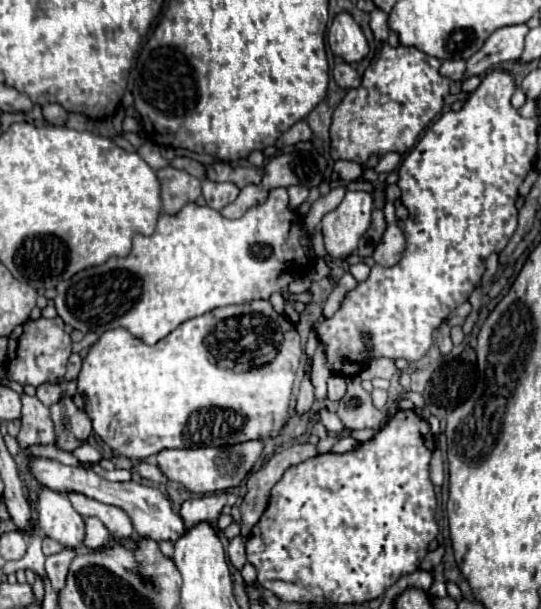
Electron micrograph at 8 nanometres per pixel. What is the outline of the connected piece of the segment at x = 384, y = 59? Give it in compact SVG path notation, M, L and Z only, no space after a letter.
M388 44L382 46L382 50L372 58L372 64L366 68L362 76L362 84L354 90L348 90L340 106L334 110L332 116L332 126L330 126L330 156L334 160L352 160L358 164L364 164L372 154L384 156L386 152L398 152L406 154L412 150L416 138L420 132L442 112L444 108L444 98L448 96L450 80L440 76L440 60L432 58L418 48L390 48Z

